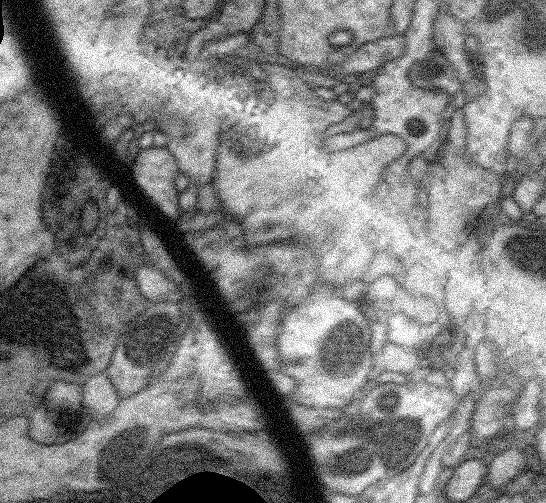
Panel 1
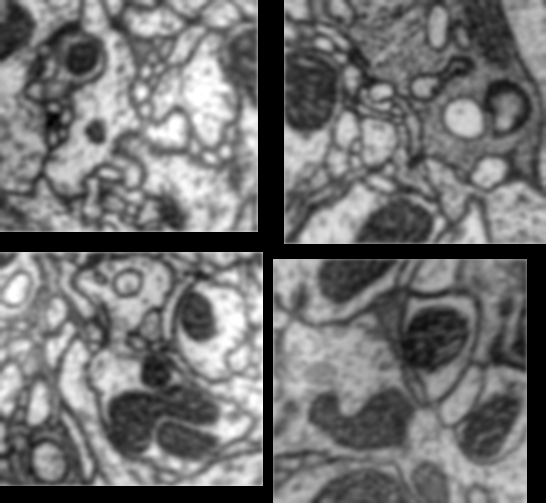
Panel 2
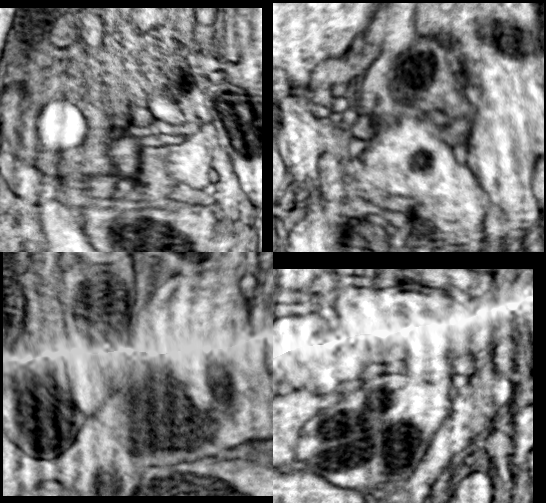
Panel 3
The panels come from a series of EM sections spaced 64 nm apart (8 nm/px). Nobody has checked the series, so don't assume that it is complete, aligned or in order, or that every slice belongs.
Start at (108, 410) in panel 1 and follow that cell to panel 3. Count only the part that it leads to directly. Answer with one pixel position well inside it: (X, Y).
(87, 385)

